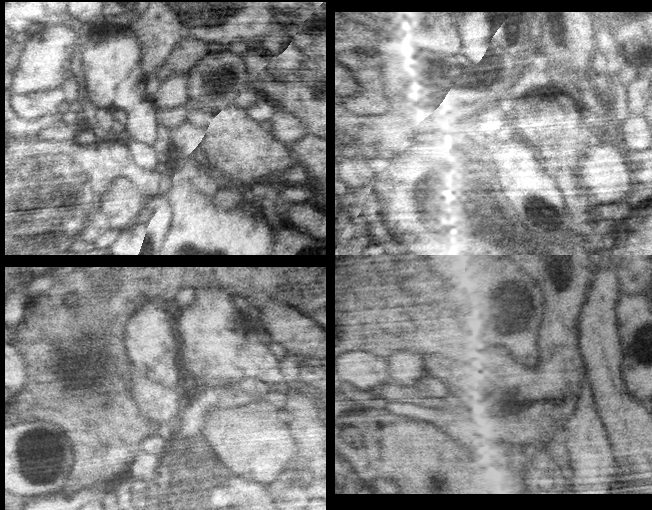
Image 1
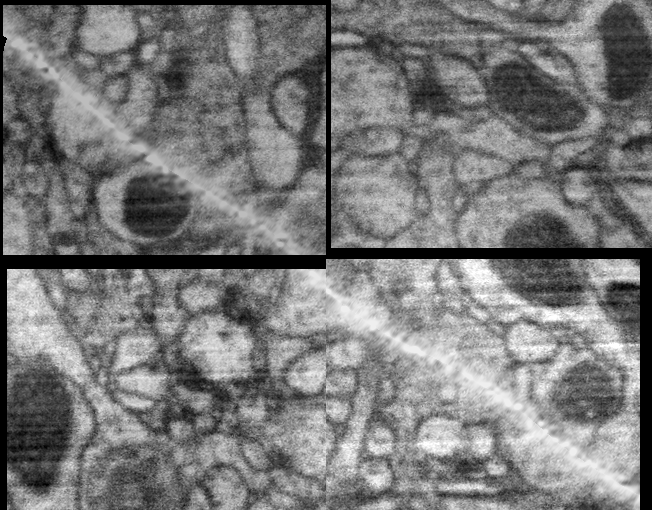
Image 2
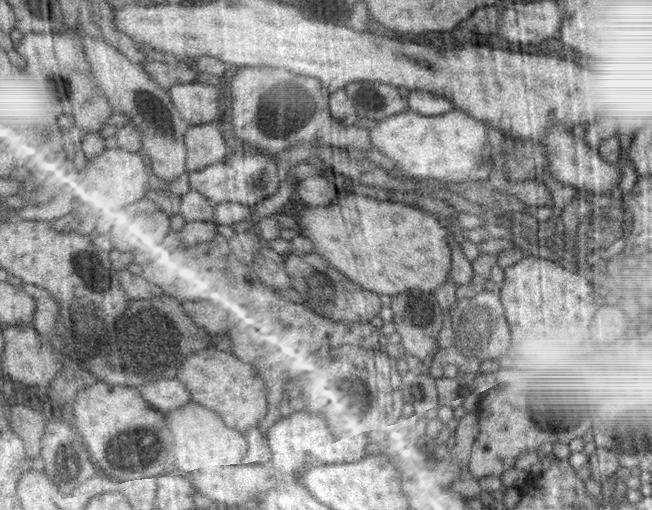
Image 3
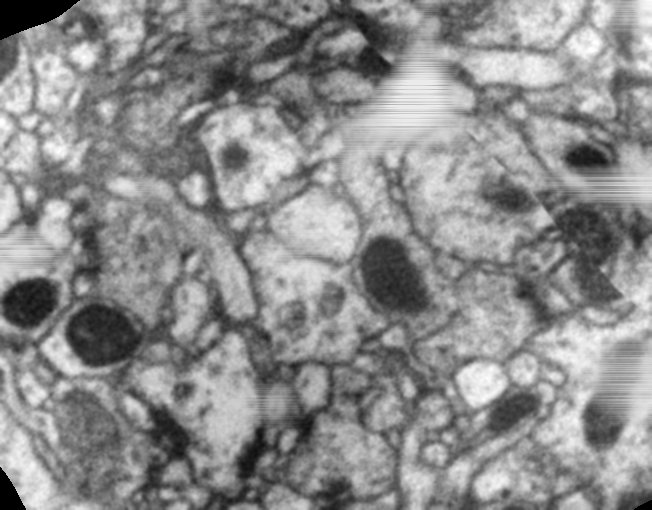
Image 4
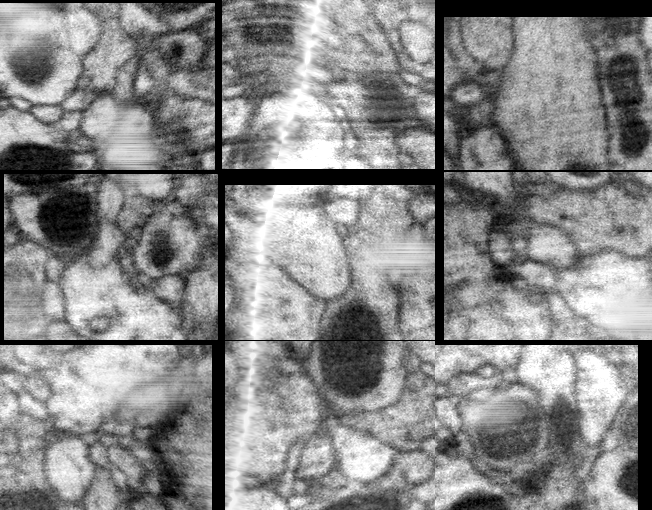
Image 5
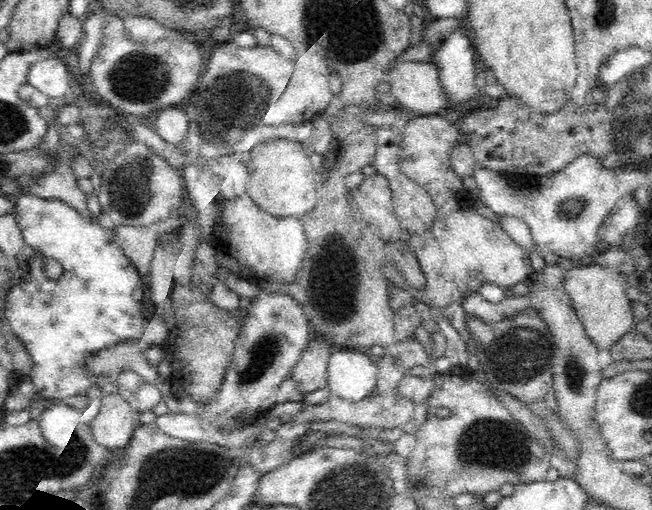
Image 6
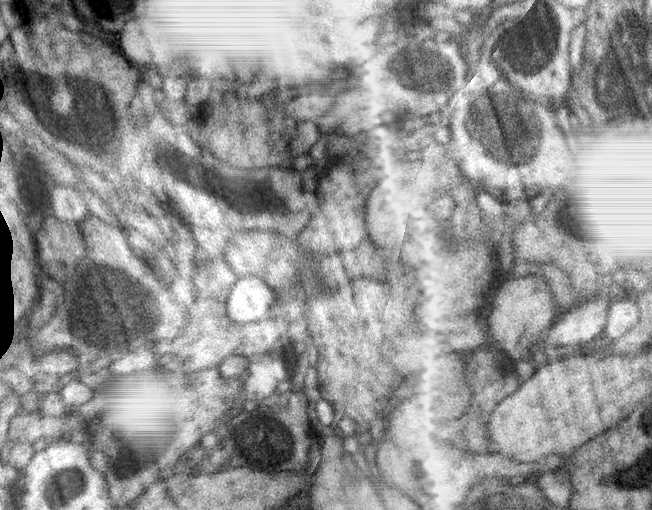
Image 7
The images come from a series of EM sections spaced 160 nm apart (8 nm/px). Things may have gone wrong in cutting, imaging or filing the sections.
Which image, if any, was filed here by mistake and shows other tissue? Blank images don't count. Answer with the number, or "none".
3

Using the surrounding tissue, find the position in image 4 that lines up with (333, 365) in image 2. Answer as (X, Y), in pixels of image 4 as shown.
(357, 378)

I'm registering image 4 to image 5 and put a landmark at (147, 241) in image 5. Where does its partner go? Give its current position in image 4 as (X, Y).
(173, 306)

